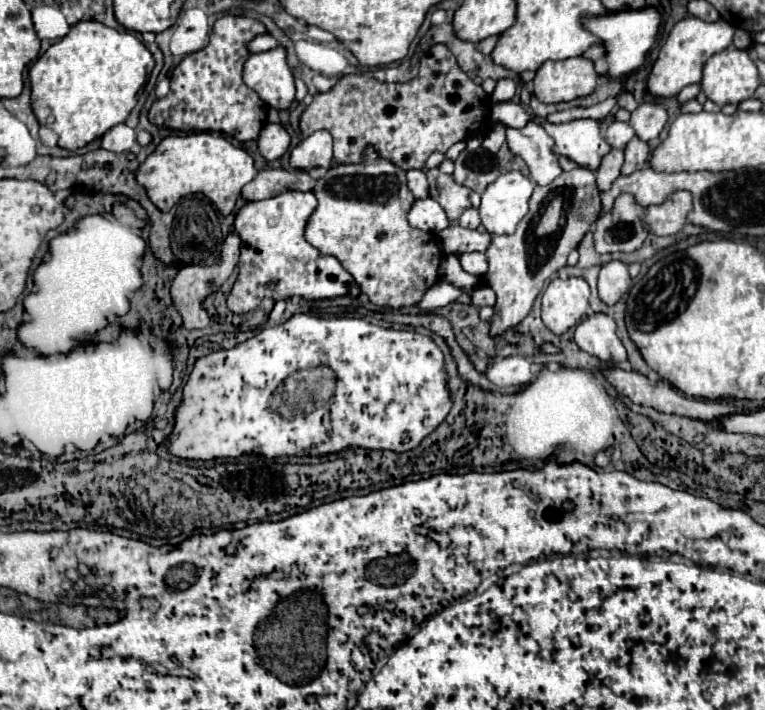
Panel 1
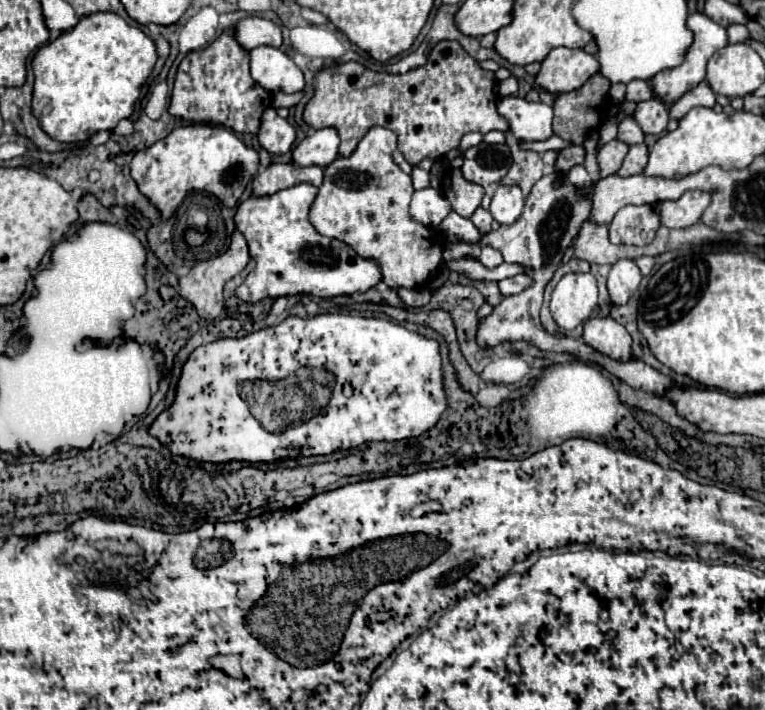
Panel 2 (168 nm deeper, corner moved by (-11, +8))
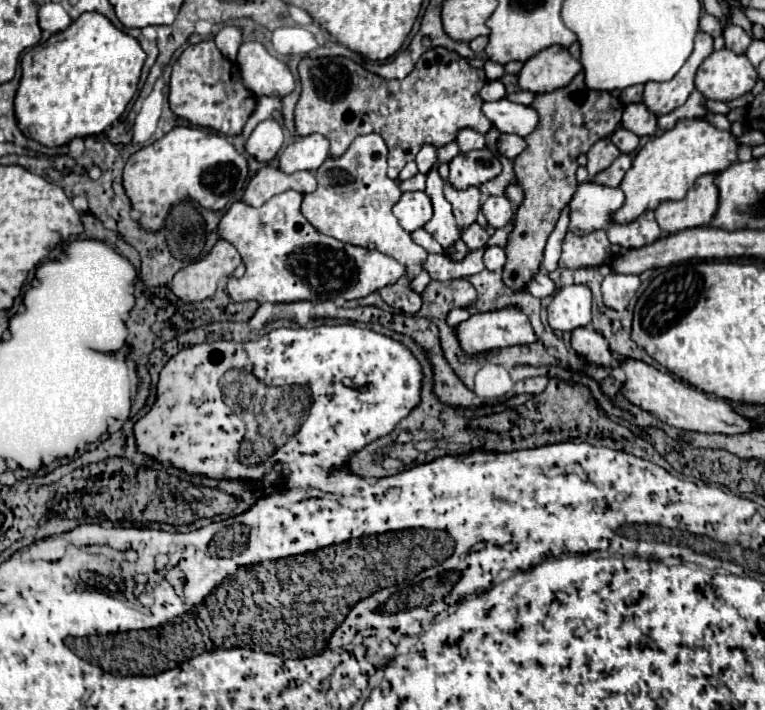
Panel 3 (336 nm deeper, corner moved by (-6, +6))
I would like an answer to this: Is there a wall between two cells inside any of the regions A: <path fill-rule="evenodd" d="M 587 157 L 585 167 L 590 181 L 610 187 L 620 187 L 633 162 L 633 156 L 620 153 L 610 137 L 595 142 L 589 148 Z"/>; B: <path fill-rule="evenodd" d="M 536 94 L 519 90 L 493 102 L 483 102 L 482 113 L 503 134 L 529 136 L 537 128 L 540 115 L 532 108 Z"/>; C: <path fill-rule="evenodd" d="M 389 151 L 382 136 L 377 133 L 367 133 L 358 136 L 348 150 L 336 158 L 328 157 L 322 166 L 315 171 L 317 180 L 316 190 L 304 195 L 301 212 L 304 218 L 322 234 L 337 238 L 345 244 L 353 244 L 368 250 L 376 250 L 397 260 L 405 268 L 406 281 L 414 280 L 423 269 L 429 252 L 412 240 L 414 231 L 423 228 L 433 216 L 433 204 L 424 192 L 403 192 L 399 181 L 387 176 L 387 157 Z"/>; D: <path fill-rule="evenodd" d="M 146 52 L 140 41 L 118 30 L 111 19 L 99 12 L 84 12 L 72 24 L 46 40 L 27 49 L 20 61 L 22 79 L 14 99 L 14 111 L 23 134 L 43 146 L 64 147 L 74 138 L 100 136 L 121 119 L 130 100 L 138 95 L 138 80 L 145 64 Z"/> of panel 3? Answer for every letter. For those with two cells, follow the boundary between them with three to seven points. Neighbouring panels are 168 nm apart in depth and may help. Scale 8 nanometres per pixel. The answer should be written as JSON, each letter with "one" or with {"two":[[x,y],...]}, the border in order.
{"A":{"two":[[621,153],[607,167],[590,179]]},"B":{"two":[[506,97],[516,103],[530,106]]},"C":{"two":[[403,192],[394,204],[392,212],[398,222],[410,233]]},"D":"one"}

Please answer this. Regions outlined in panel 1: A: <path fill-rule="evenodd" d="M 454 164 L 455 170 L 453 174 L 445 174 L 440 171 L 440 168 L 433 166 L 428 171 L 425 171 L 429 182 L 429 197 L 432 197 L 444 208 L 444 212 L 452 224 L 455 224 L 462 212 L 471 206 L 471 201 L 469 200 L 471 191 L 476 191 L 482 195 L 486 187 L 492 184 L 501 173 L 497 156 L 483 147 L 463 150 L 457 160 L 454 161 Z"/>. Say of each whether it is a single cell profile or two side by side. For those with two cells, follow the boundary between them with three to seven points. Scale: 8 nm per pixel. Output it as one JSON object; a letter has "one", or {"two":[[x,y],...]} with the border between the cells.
{"A":{"two":[[453,174],[452,176],[470,191]]}}

